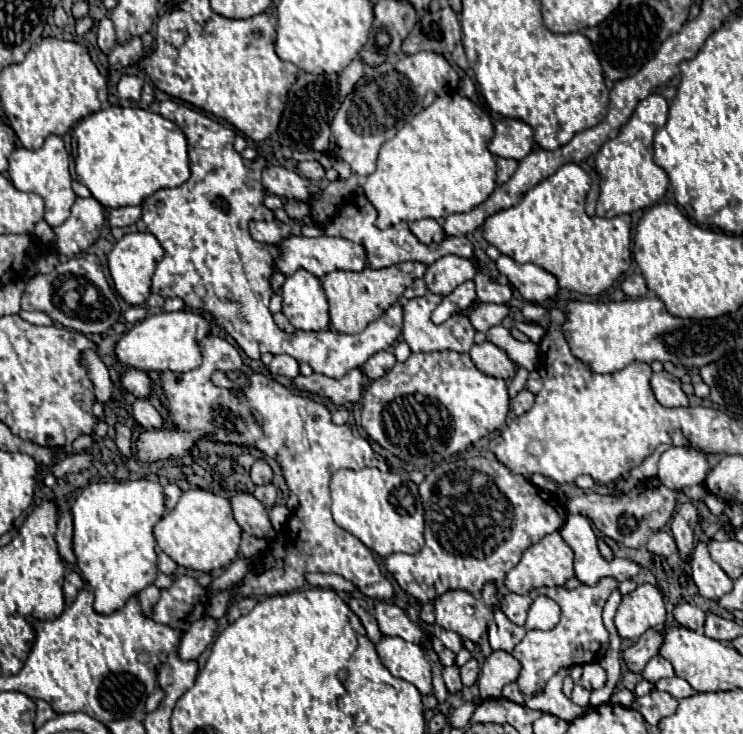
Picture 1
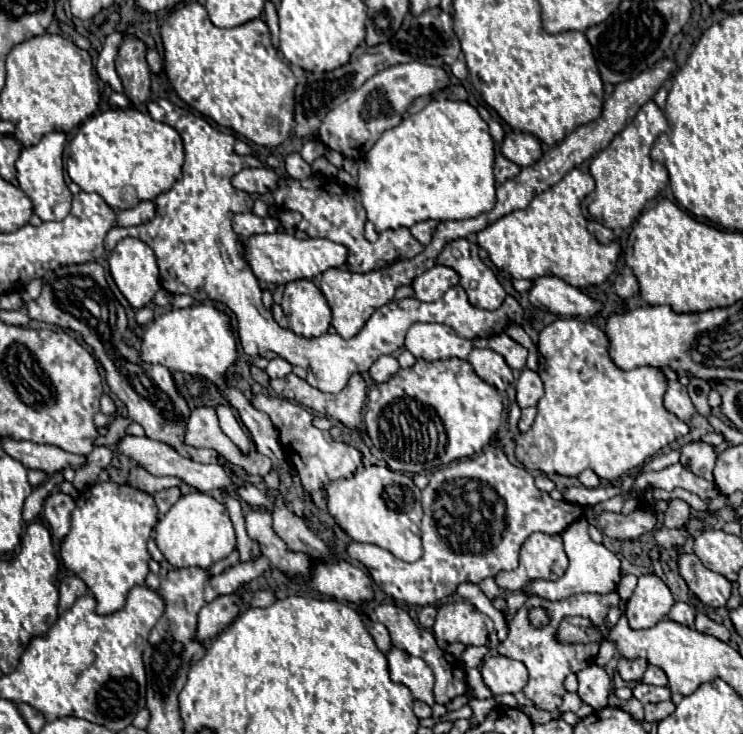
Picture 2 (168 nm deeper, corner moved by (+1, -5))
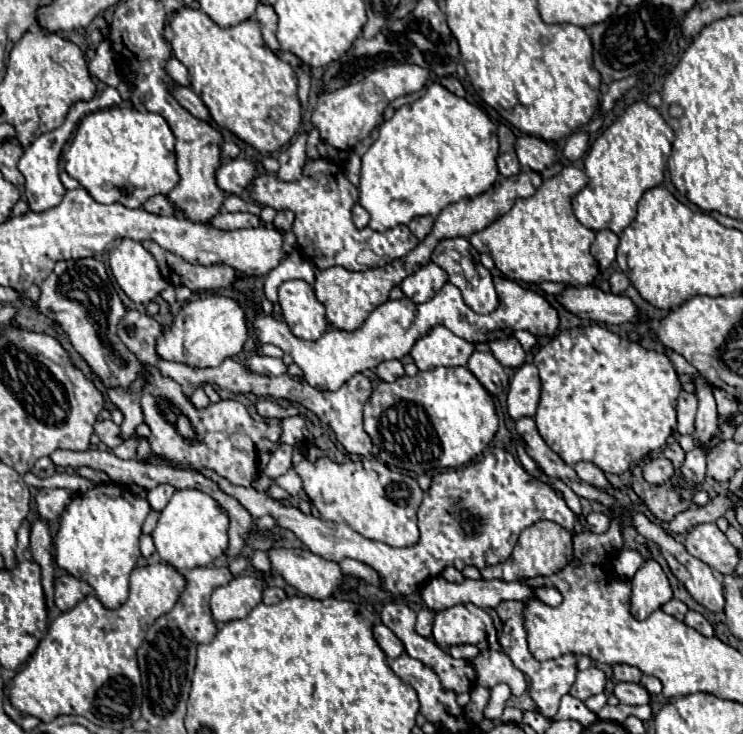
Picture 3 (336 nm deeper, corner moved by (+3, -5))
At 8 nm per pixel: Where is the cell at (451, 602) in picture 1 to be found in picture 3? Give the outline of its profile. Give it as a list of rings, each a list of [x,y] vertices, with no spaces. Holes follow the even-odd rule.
[[[453,606],[435,614],[433,638],[441,648],[451,648],[457,644],[481,644],[487,638],[483,620],[475,614],[475,606]]]

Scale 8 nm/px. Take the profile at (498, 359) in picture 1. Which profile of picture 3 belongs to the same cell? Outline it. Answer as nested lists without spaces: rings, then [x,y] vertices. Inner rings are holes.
[[[473,352],[467,368],[485,386],[489,394],[501,394],[509,386],[509,374],[491,352]]]

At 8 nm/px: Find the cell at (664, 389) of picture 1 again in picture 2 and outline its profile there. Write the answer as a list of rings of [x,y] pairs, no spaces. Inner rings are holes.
[[[669,382],[663,404],[665,404],[665,408],[669,412],[673,412],[683,422],[689,422],[691,416],[695,414],[695,406],[693,406],[693,402],[691,402],[691,398],[687,394],[687,388],[683,384],[679,384],[679,382]]]

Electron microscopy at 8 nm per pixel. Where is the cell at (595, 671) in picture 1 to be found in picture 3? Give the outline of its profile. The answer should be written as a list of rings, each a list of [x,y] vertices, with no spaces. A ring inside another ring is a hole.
[[[591,666],[587,670],[577,672],[577,678],[571,686],[571,696],[579,698],[579,700],[587,700],[587,698],[603,692],[603,688],[605,688],[603,670],[599,670],[597,666]]]

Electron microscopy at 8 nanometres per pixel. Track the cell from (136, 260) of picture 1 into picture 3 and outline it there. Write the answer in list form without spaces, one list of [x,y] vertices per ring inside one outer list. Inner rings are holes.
[[[121,240],[121,244],[109,254],[109,266],[121,290],[135,304],[149,304],[169,286],[159,274],[155,258],[141,246],[141,242]]]

